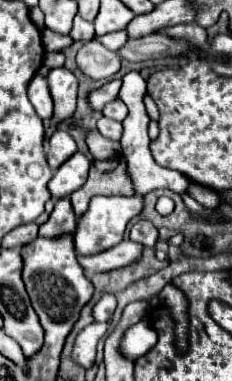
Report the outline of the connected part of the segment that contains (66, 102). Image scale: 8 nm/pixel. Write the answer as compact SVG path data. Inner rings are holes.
M66 67L52 69L48 75L48 87L52 99L56 103L56 117L52 117L52 125L45 130L45 144L49 145L49 138L56 131L56 123L72 117L76 111L76 95L78 95L78 79Z

